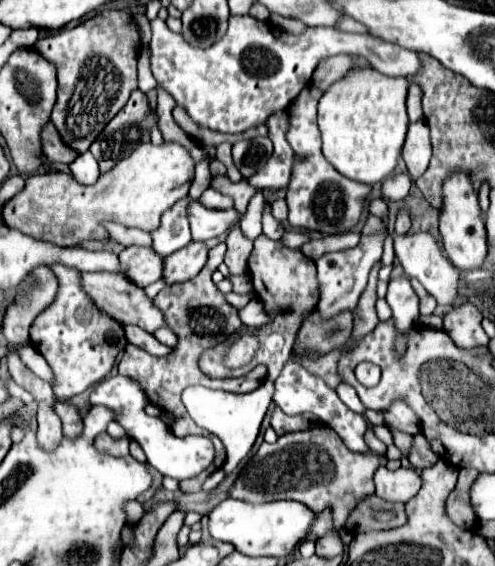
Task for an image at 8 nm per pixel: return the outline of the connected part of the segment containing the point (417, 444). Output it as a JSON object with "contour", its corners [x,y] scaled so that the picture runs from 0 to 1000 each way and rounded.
{"contour":[[[851,765],[834,769],[834,783],[830,783],[822,811],[830,825],[875,825],[887,814],[887,807],[875,804],[875,793],[867,790],[863,776]]]}

